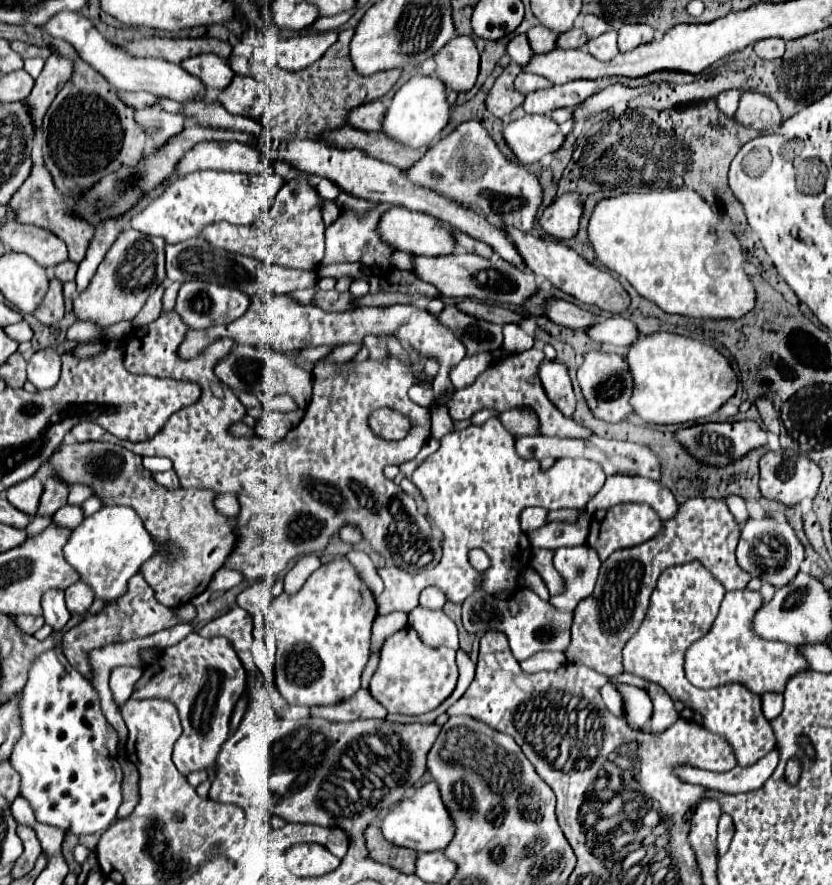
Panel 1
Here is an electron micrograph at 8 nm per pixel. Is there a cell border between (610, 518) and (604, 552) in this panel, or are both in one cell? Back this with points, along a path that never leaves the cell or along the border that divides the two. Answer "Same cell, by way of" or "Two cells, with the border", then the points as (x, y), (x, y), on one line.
Same cell, by way of (609, 547)

